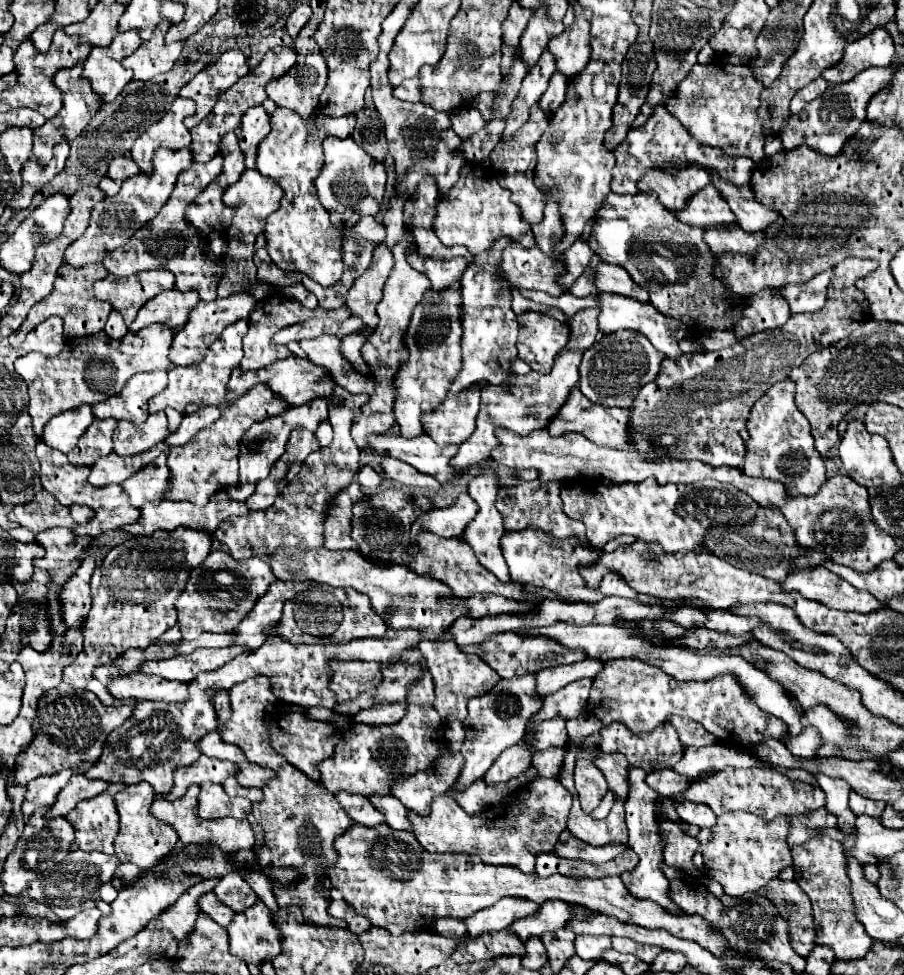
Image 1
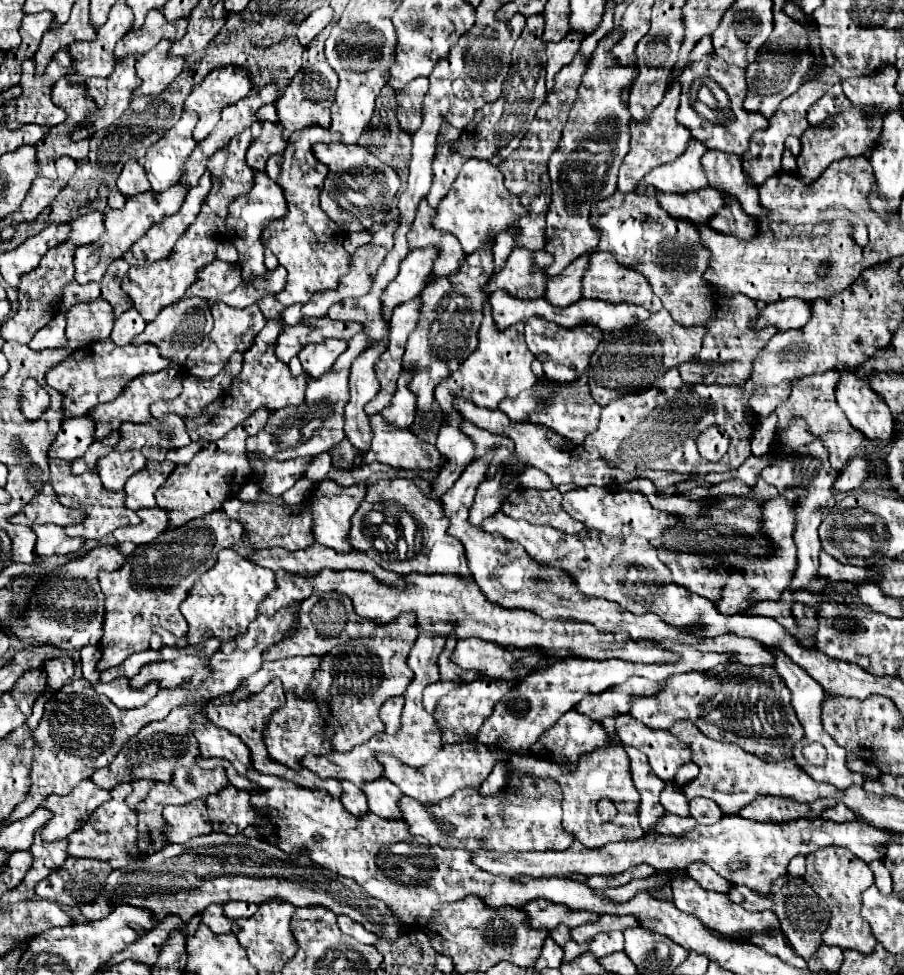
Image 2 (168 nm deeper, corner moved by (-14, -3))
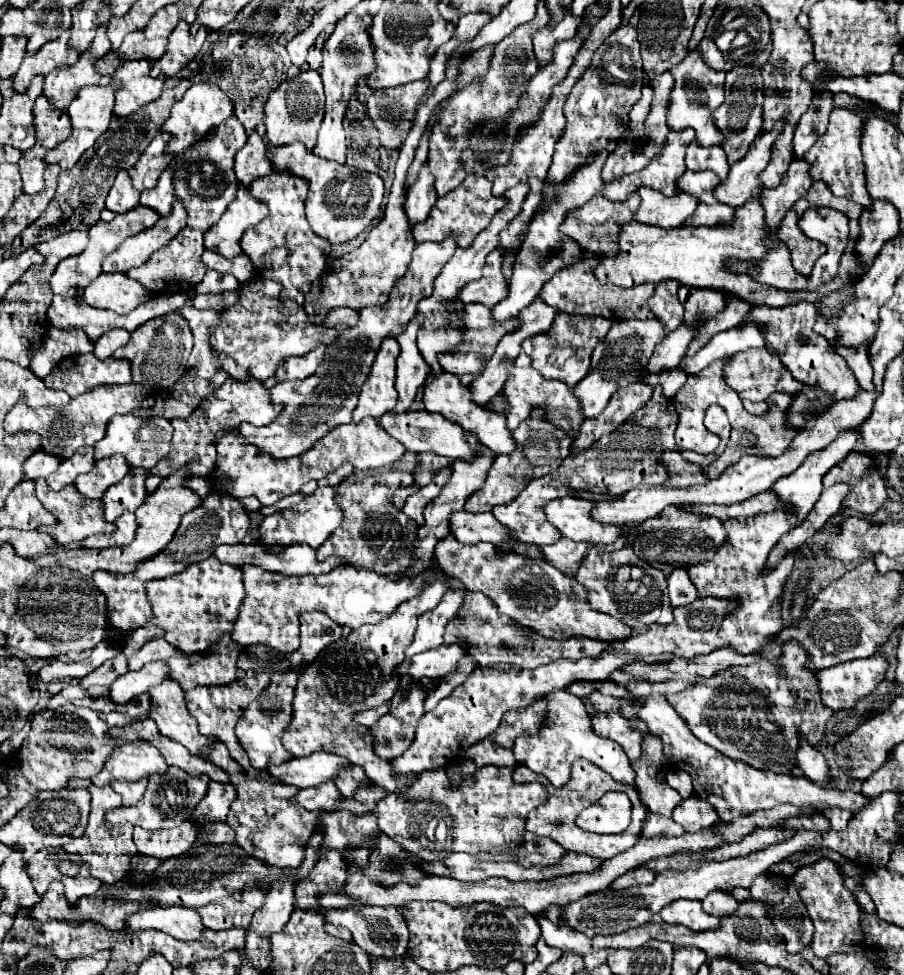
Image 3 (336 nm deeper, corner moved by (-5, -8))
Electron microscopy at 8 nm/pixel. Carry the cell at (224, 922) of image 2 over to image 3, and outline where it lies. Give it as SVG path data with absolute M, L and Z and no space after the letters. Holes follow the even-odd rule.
M155 907L155 909L141 909L127 917L125 931L141 931L141 929L157 929L165 931L167 935L175 935L181 941L195 941L203 937L205 925L195 909Z

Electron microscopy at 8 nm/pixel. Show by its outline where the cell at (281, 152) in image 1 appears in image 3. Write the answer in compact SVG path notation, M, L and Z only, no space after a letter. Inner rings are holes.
M273 171L271 175L259 177L249 187L253 195L269 205L269 217L263 219L257 227L245 231L241 239L243 253L259 267L259 273L267 279L273 279L283 285L281 299L295 301L303 305L305 293L309 291L309 283L317 279L325 267L331 243L315 235L305 219L305 199L309 191L309 183L297 175L289 175L289 171Z

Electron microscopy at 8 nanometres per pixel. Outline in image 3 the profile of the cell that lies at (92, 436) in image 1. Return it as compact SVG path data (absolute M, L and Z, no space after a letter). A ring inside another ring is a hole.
M83 447L79 449L73 457L65 459L63 465L61 465L61 475L67 473L67 477L63 479L69 479L73 481L79 473L89 473L95 465L95 457L93 457L93 447Z

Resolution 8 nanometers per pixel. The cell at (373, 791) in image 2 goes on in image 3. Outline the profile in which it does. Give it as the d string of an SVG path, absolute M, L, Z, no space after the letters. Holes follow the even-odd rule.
M353 765L349 771L341 771L341 775L337 775L335 779L337 789L345 795L345 797L353 797L357 793L357 789L361 787L371 787L371 779L365 775L365 771L361 771L361 767Z

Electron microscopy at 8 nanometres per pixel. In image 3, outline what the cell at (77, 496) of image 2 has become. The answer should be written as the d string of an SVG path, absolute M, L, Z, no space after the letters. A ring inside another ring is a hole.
M37 479L35 487L37 487L37 497L43 503L43 507L49 513L53 513L55 519L59 521L55 525L55 529L53 529L53 539L59 545L79 543L79 541L83 541L85 537L89 537L93 533L115 533L117 531L115 523L109 523L103 517L103 501L101 499L89 499L89 497L81 495L75 485L63 487L61 491L53 491L53 489L49 489L49 485L47 485L45 479Z

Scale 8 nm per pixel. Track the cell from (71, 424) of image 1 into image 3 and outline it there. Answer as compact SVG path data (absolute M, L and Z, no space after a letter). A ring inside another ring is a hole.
M37 451L37 453L33 453L27 461L25 461L25 479L31 479L31 481L35 481L35 479L45 479L45 477L49 477L51 473L55 473L57 469L59 469L59 465L61 465L61 457L57 457L57 455L51 455L51 453L47 453L47 451Z

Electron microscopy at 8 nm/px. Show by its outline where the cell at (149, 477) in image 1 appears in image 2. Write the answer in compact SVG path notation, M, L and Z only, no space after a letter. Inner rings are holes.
M168 460L162 462L146 462L146 468L134 474L130 482L126 482L124 492L126 492L126 508L130 510L140 510L140 508L154 508L154 492L166 482L174 466Z

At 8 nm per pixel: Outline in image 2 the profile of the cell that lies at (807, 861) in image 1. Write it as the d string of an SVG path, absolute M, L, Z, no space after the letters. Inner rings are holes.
M828 846L822 850L816 850L814 854L806 856L808 872L804 880L814 888L814 892L830 906L830 922L828 928L822 934L822 940L828 946L838 946L842 950L852 948L862 954L870 954L874 946L878 944L870 924L860 916L860 904L862 904L862 892L874 884L874 874L870 874L870 868L860 858L854 858L850 850L840 846Z

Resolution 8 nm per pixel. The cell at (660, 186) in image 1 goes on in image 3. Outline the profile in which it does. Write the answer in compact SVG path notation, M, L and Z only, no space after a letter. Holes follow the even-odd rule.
M670 131L665 142L665 151L661 151L661 159L655 159L645 167L645 171L633 173L637 179L637 185L651 187L663 195L679 195L681 189L677 185L677 179L685 173L685 149L687 145L681 145L679 133L682 131Z

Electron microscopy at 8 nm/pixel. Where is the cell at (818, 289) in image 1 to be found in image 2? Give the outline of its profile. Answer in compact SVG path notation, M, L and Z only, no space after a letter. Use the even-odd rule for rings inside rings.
M798 298L766 304L758 316L758 326L778 326L778 332L798 330L810 318L810 304Z

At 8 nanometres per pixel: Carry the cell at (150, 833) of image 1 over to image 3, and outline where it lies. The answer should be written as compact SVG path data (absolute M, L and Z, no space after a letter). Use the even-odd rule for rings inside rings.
M147 779L135 781L135 783L127 783L127 781L113 781L111 787L123 797L123 803L139 803L139 799L145 793L147 787Z

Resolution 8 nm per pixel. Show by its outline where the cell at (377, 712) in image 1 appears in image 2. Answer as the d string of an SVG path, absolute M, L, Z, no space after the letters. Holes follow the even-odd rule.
M396 696L396 698L388 698L382 708L380 708L380 718L386 726L386 734L394 734L400 730L400 716L402 716L402 706L404 706L404 698Z

